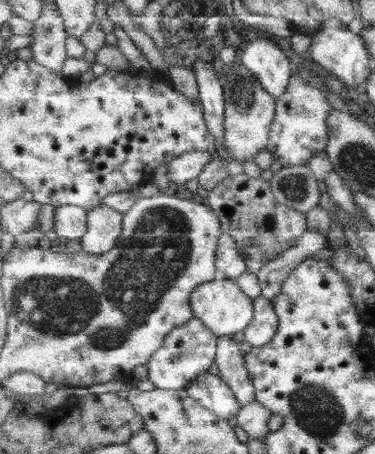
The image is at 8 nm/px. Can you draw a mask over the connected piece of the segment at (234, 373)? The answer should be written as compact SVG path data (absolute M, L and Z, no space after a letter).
M233 335L218 337L218 354L215 362L219 375L228 385L242 405L257 399L256 388L245 368L245 358L240 343L235 342Z

